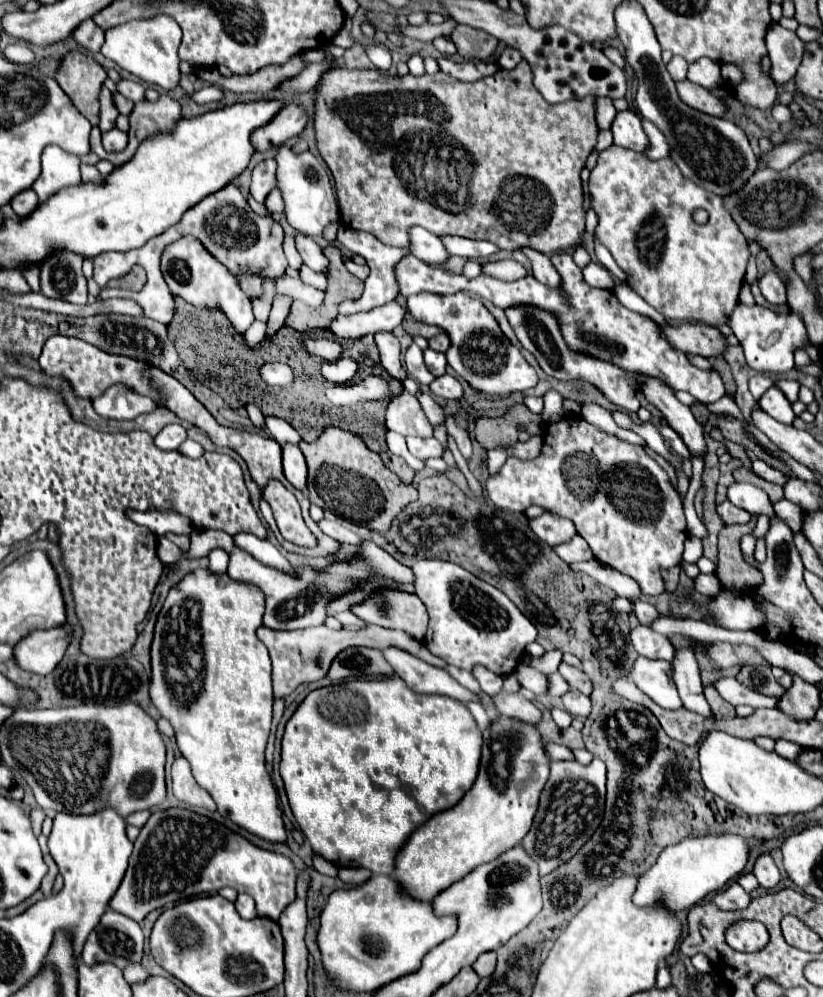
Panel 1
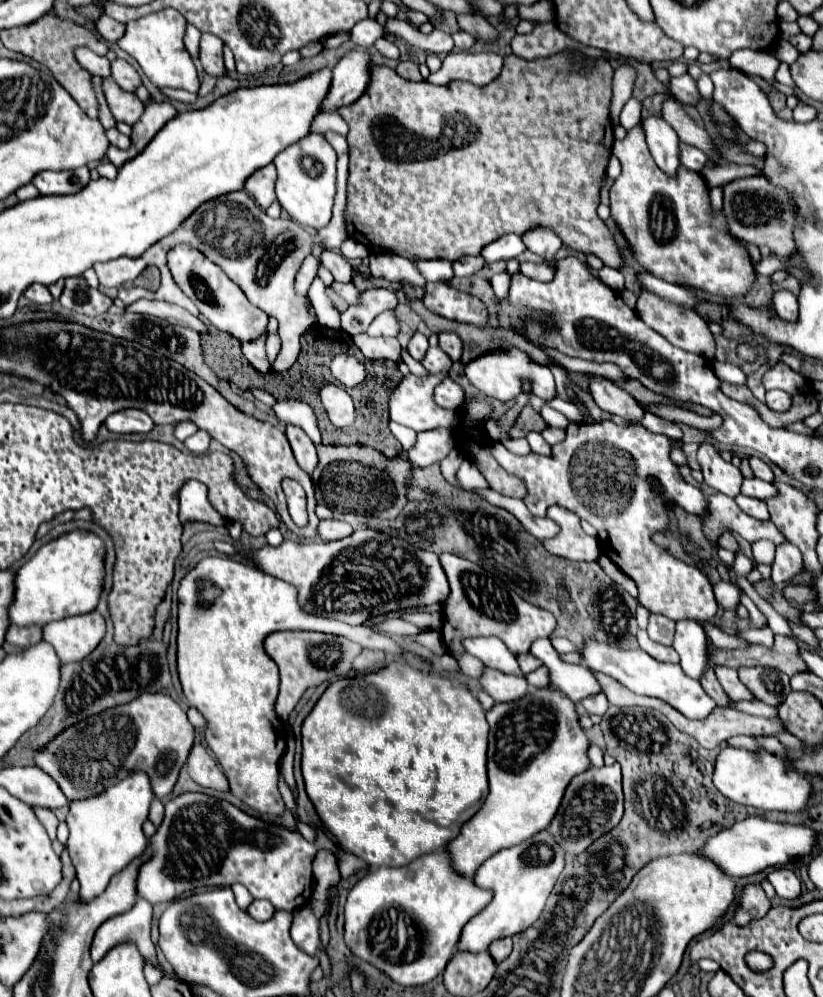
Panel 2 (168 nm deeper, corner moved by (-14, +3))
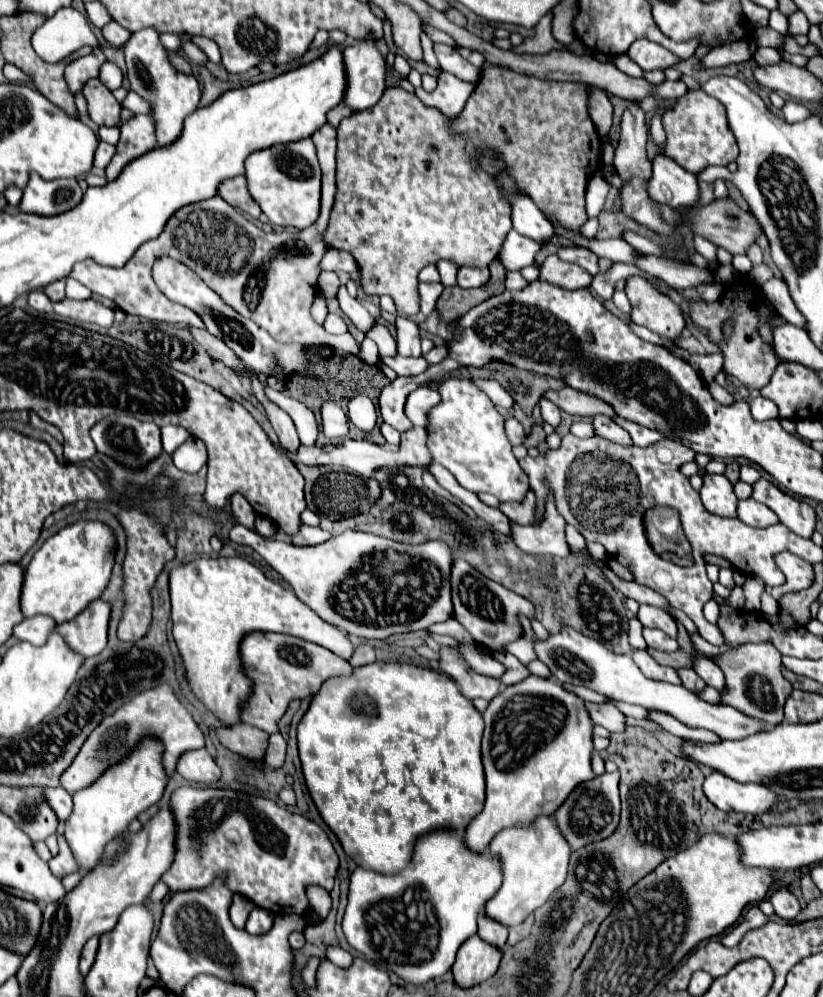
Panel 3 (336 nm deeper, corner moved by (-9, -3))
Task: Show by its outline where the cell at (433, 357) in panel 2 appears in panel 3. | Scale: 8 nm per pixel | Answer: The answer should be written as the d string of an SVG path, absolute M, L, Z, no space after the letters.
M381 357L385 365L389 365L397 375L419 375L429 369L429 363L423 357Z

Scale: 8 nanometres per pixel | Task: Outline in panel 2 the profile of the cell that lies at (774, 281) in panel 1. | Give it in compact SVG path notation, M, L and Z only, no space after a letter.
M782 289L782 291L774 293L774 309L776 309L778 317L784 321L788 321L788 323L798 321L798 303L790 291Z

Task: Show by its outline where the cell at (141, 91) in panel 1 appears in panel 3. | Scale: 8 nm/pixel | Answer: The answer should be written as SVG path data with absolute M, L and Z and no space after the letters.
M103 63L101 67L101 73L99 73L99 79L101 83L109 89L109 91L115 91L123 85L123 73L119 71L119 67L115 63Z

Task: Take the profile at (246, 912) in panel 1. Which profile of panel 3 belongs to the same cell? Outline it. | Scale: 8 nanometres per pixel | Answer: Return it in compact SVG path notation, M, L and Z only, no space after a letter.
M255 907L255 909L249 913L245 931L249 931L251 935L263 935L263 933L267 933L267 931L271 929L271 925L273 925L273 913L267 911L267 909Z

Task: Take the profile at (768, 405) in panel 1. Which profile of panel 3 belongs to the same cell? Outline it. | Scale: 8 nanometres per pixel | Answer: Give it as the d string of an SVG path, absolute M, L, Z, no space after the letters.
M757 397L751 401L751 415L757 421L767 421L767 419L777 419L779 409L775 409L775 403L771 399L765 397Z

